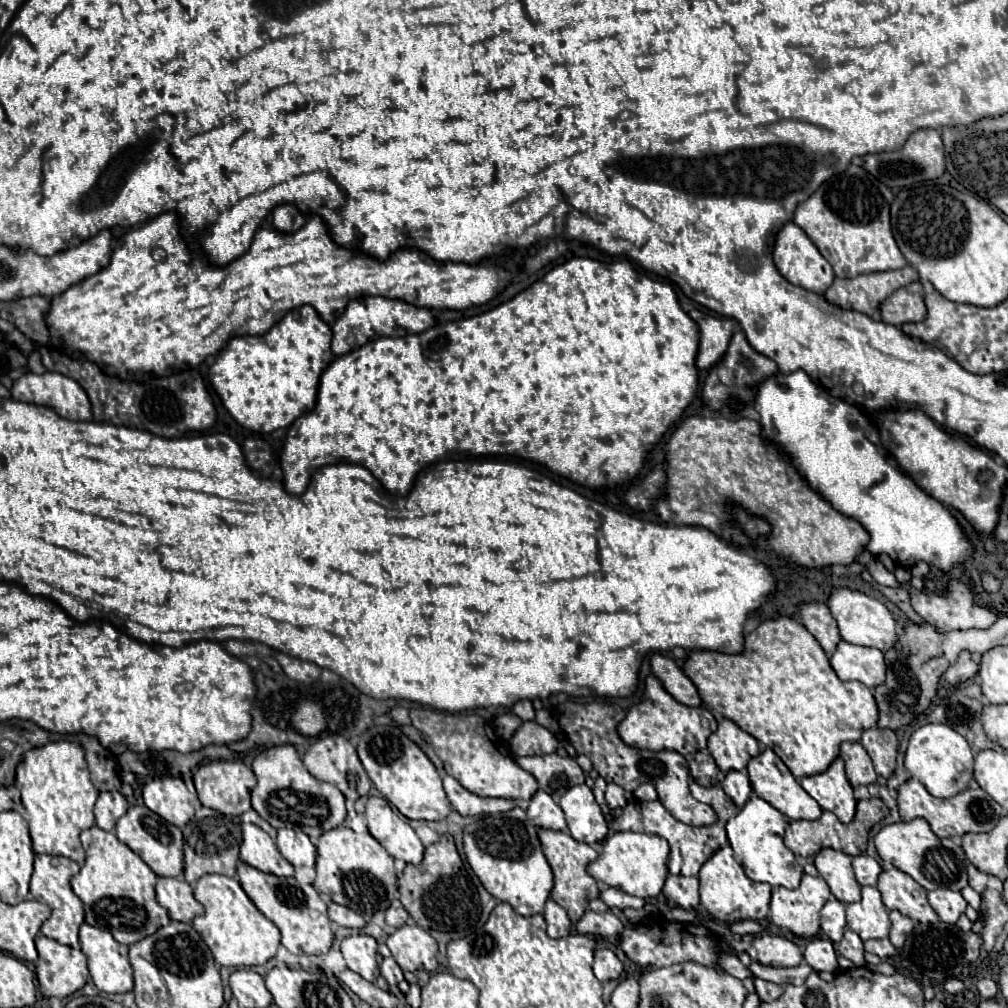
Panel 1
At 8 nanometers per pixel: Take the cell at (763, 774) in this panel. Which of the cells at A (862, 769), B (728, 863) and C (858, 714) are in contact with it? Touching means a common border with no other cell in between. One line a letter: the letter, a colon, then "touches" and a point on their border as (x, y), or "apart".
A: apart
B: apart
C: touches (781, 761)

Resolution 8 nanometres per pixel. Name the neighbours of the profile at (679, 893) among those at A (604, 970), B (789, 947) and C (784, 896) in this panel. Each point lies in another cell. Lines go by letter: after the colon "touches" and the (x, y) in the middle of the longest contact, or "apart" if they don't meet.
A: apart
B: apart
C: apart

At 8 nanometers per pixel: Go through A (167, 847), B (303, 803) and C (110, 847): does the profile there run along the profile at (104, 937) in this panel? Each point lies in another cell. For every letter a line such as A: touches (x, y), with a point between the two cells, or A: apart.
A: apart
B: apart
C: touches (109, 933)

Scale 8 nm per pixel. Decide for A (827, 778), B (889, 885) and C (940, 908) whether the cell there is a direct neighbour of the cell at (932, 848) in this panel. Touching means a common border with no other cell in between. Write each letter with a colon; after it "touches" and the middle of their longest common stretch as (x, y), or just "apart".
A: apart
B: touches (908, 875)
C: touches (944, 887)

